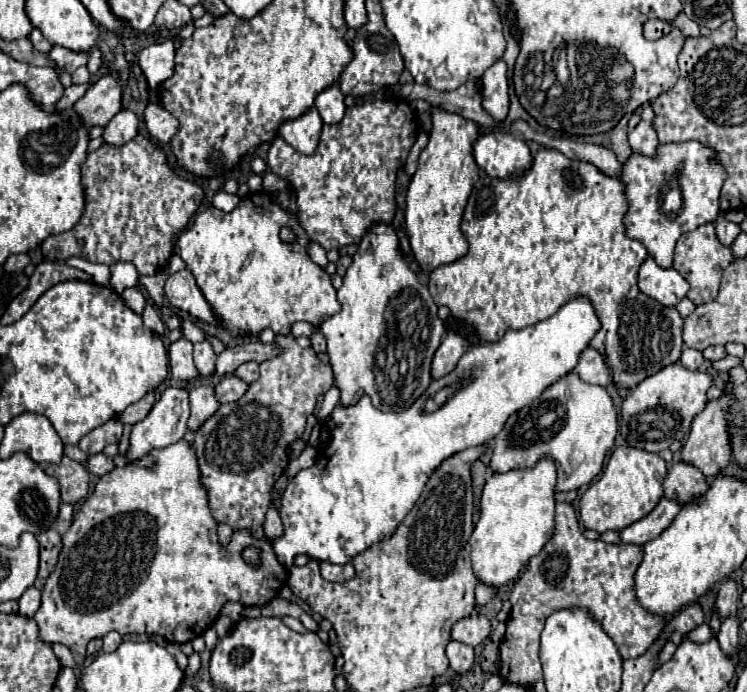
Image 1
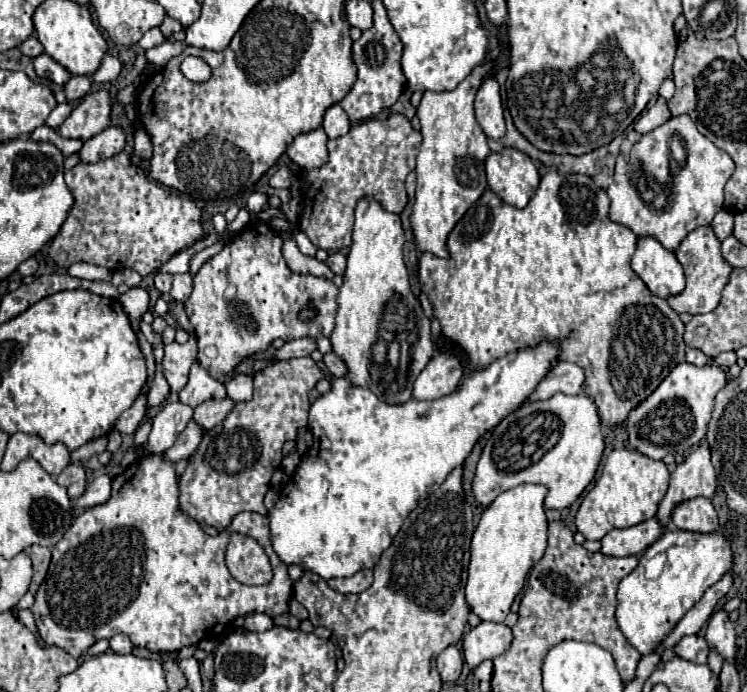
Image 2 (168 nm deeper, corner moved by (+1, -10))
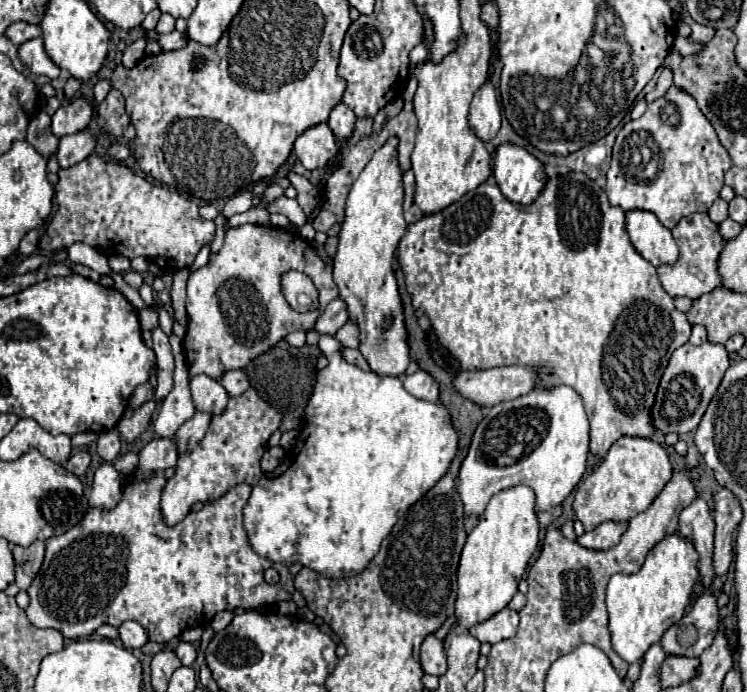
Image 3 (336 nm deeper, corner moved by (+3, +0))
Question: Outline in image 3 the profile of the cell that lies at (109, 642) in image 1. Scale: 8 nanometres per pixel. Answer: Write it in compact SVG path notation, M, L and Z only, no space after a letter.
M124 622L124 624L120 624L118 632L120 632L120 640L126 648L142 648L148 642L148 636L138 622Z

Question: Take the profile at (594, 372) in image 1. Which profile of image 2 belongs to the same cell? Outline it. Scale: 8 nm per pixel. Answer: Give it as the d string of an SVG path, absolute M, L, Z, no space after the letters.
M556 362L552 370L548 370L546 378L538 382L534 392L524 404L536 402L536 400L546 400L558 392L562 394L580 394L582 392L582 382L584 382L584 370L576 364L570 362Z

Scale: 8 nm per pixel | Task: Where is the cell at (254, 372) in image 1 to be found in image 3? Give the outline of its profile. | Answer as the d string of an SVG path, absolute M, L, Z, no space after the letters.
M228 370L222 376L220 382L222 382L222 386L226 388L226 392L230 396L240 396L240 394L244 394L250 388L250 380L248 380L246 370Z

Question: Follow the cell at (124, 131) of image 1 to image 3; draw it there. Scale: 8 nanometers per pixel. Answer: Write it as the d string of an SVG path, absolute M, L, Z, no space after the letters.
M90 130L64 136L60 138L60 146L58 146L58 162L62 168L68 168L88 158L94 152L94 148L96 148L96 136Z

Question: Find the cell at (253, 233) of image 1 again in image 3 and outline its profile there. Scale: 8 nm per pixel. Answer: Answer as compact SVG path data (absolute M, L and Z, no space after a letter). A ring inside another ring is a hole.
M244 224L238 228L226 230L224 246L216 254L210 254L208 264L194 270L188 278L188 300L186 300L188 330L182 346L188 360L190 376L208 374L214 380L220 380L220 376L224 376L226 370L244 368L248 360L252 360L252 356L258 356L260 352L266 352L268 348L272 348L288 332L294 332L294 330L308 332L316 322L316 318L324 312L324 308L336 296L338 296L338 288L332 280L332 266L326 266L316 256L314 248L306 240L302 240L296 232L286 232L274 226L254 226L254 224ZM288 270L298 270L312 278L314 286L320 292L320 308L316 312L298 314L288 306L282 294L282 276Z

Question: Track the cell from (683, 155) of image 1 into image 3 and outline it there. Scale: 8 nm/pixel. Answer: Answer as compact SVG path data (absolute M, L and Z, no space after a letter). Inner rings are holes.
M670 88L664 98L654 100L642 118L626 122L620 134L616 136L612 162L608 170L606 194L612 206L620 206L622 210L648 210L656 214L660 224L666 228L674 228L682 216L690 216L694 212L706 212L712 202L718 198L724 186L724 174L730 168L730 156L726 148L720 144L712 124L704 118L704 114L696 108L696 100L678 88ZM632 132L648 132L660 148L660 168L658 172L648 172L648 158L640 160L640 164L620 164L620 156L626 150L632 150L628 140Z

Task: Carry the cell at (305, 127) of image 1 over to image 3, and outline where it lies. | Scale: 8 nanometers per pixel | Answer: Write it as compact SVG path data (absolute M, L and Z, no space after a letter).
M326 122L308 128L294 142L294 154L300 158L306 170L324 168L328 160L336 156L336 152L336 138Z

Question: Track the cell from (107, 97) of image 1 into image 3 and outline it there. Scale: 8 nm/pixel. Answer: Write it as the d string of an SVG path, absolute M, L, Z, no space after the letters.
M78 96L70 100L68 106L62 106L52 116L52 132L62 138L84 130L94 114L94 102L88 96Z

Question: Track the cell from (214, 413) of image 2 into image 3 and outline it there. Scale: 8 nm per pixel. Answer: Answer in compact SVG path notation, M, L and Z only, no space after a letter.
M198 410L188 422L184 422L180 426L180 430L174 434L180 454L192 450L204 438L204 434L206 434L206 430L210 426L210 420L212 420L210 412L200 412Z

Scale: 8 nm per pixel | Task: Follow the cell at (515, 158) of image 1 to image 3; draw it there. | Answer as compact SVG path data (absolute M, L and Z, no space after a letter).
M504 142L492 158L492 176L502 194L516 204L530 204L546 184L546 172L526 148Z

